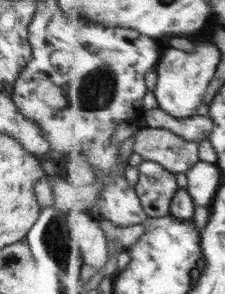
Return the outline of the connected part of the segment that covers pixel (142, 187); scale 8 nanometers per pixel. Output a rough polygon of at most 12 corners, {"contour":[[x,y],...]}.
{"contour":[[141,162],[135,187],[148,217],[171,215],[180,188],[158,162]]}

